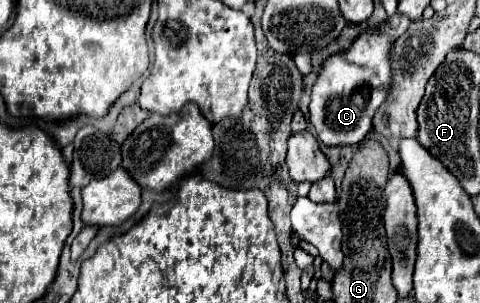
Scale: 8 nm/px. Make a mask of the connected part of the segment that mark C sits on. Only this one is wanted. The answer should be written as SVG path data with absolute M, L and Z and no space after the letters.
M400 17L400 23L396 27L386 23L380 29L366 31L352 43L352 47L346 53L332 55L322 65L322 71L318 73L318 79L316 79L314 89L312 89L312 101L310 101L310 111L308 111L308 121L312 123L312 127L316 131L316 139L320 143L324 143L328 147L338 147L338 145L360 145L366 139L366 135L372 129L372 117L374 117L376 109L382 105L382 101L388 95L388 87L390 87L390 49L394 45L394 41L406 31L408 23L410 21L406 17Z

